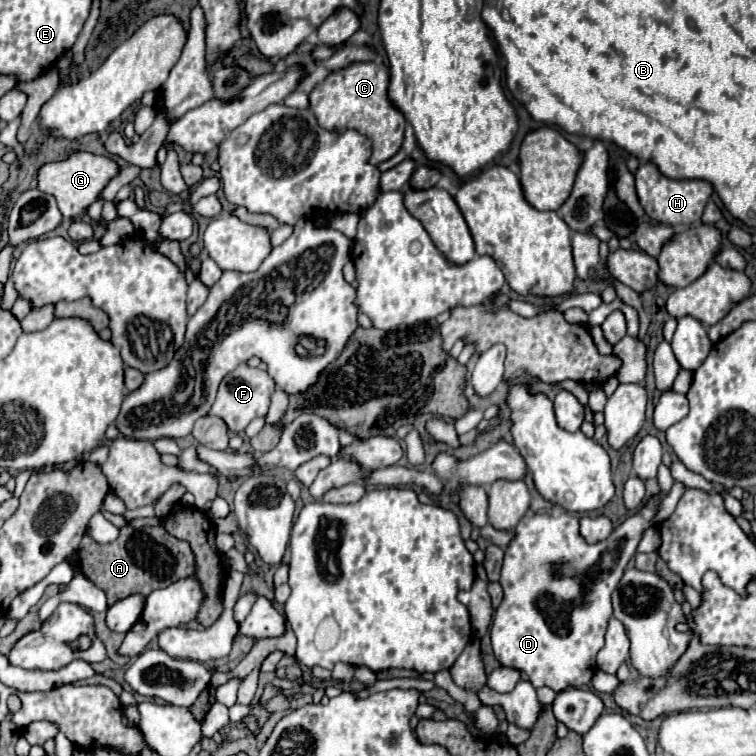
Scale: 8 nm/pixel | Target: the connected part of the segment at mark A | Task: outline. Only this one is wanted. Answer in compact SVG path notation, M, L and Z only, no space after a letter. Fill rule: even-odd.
M120 528L118 540L104 544L104 546L94 542L88 534L82 538L82 544L78 550L82 574L106 592L108 606L112 606L114 602L128 598L132 594L142 594L144 598L148 598L148 594L152 590L166 588L172 582L196 572L192 548L188 548L188 544L184 540L176 540L174 548L144 546L144 544L152 544L152 540L158 540L160 544L168 542L168 538L166 538L168 534L162 528L156 528L156 530L158 532L154 532L154 528L152 528L152 532L136 532L134 528ZM132 532L134 532L134 536L132 536Z

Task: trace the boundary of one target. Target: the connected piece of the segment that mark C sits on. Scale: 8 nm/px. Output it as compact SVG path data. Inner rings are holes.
M358 62L350 64L340 72L330 72L326 80L316 86L310 94L310 110L314 112L318 124L328 130L356 130L368 140L372 140L370 164L380 164L392 158L404 142L406 120L400 110L396 110L388 100L388 68L376 62Z

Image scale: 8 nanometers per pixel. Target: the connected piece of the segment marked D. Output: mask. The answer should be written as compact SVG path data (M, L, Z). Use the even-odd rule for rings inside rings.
M652 498L648 506L640 508L636 514L628 514L628 518L610 534L610 538L600 544L584 544L584 540L580 540L576 514L532 514L520 520L520 524L514 528L514 538L504 552L498 580L502 584L504 598L494 612L490 626L494 656L500 660L502 666L524 672L534 688L548 686L556 694L564 692L570 686L576 688L592 680L596 672L594 660L598 650L604 646L604 632L612 616L610 596L616 590L628 560L634 556L642 532L652 526L652 516L658 510L658 500L660 498ZM560 608L566 610L564 618L560 618Z

